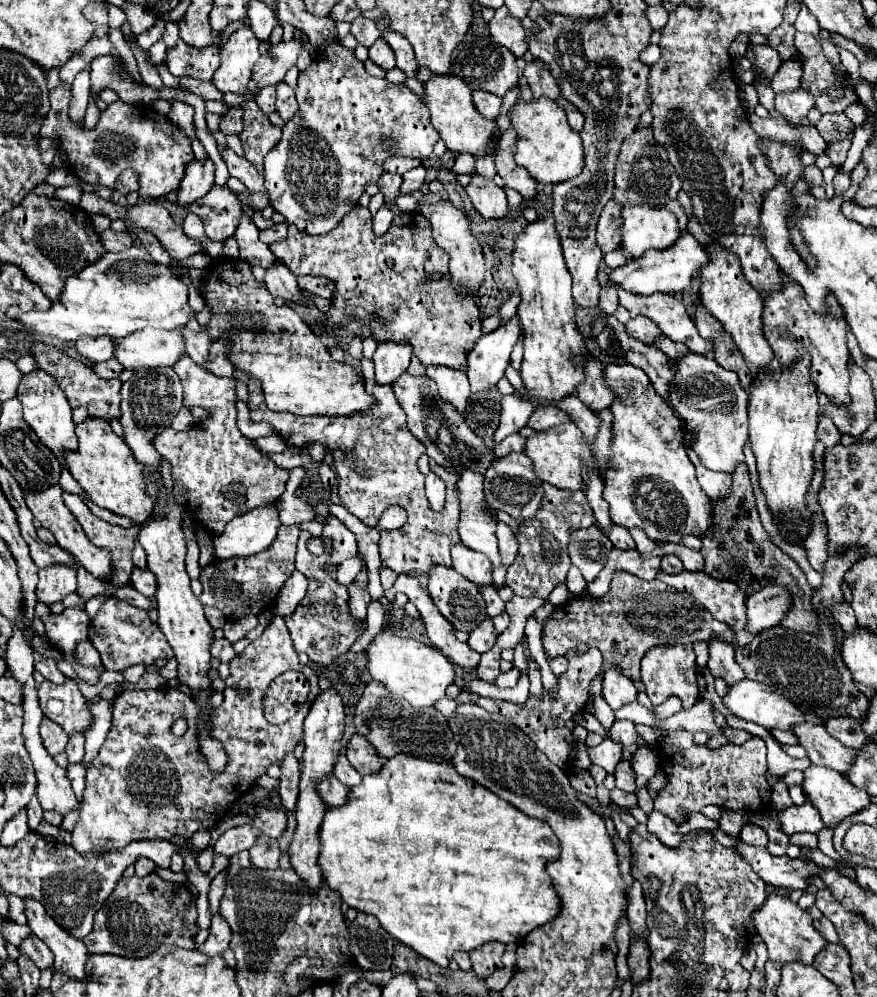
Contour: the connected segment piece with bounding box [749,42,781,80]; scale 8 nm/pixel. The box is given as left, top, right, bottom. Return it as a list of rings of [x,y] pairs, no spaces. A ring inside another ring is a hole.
[[[749,42],[749,50],[753,50],[757,54],[757,68],[763,70],[765,78],[771,80],[771,76],[779,70],[781,66],[781,58],[777,56],[775,50],[771,50],[771,46],[765,46],[765,44],[753,44]]]

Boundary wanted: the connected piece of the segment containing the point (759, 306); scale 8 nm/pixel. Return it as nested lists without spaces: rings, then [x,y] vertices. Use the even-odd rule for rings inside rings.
[[[719,244],[703,246],[711,254],[711,262],[701,270],[701,304],[721,322],[725,334],[729,334],[743,354],[745,362],[753,370],[763,370],[773,360],[773,350],[767,344],[767,338],[763,334],[763,296],[755,292],[755,288],[743,278],[743,268],[739,266],[739,258],[725,250]]]

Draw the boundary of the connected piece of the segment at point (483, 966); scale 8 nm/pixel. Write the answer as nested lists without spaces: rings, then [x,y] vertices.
[[[489,942],[487,946],[479,946],[479,950],[471,950],[471,962],[473,962],[473,970],[477,972],[477,976],[487,978],[493,970],[501,968],[501,954],[505,952],[503,942]]]

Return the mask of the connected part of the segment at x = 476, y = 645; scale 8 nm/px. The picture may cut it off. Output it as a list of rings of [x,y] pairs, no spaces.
[[[485,618],[485,620],[469,634],[469,646],[471,646],[473,650],[481,652],[481,654],[487,652],[487,650],[491,650],[493,644],[495,644],[495,640],[497,640],[497,632],[495,632],[495,628],[493,628],[491,618]]]

